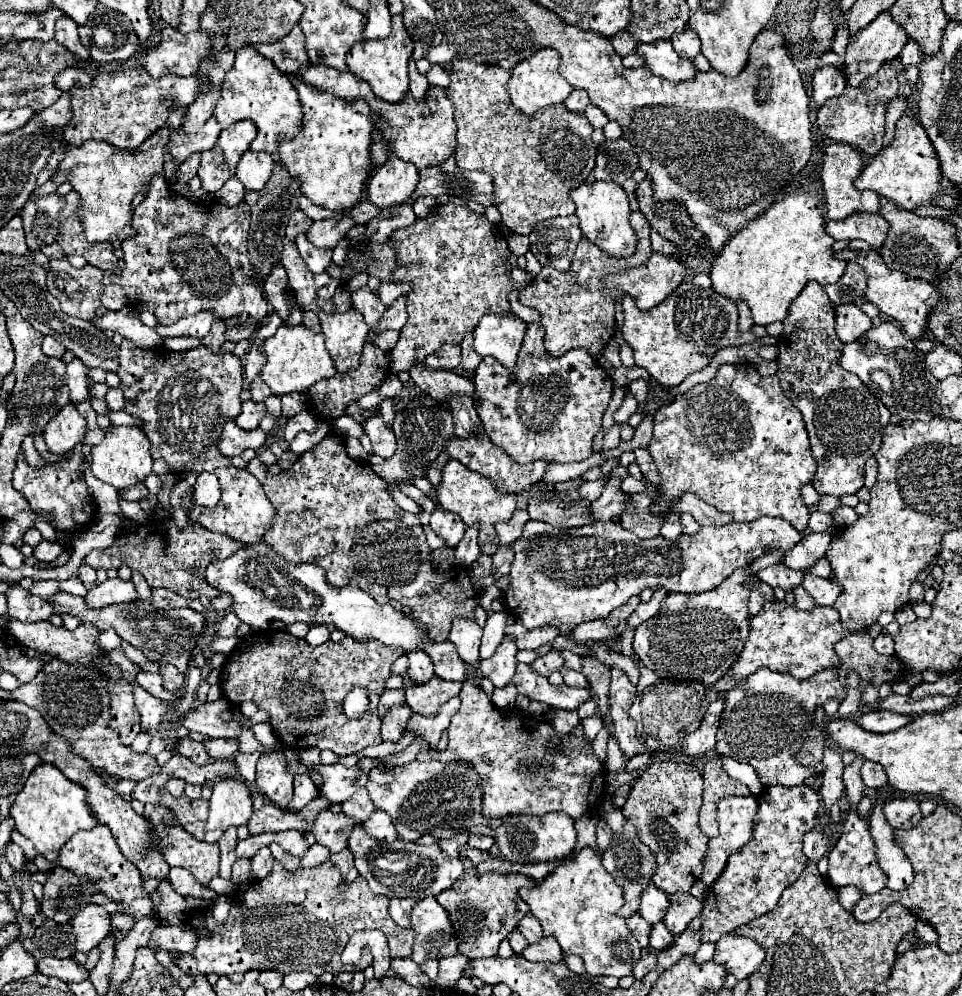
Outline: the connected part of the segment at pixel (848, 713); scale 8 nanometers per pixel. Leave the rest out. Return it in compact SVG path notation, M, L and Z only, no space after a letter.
M849 671L849 693L841 701L839 717L855 717L859 713L859 705L861 705L861 691L857 691L857 675Z

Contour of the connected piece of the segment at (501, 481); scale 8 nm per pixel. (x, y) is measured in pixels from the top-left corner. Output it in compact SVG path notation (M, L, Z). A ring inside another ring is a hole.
M471 433L467 439L459 439L459 437L451 437L447 443L445 443L445 451L429 465L429 471L425 475L425 479L433 485L433 489L437 489L437 485L441 483L441 473L443 473L443 467L449 459L457 459L461 461L465 467L489 477L493 481L493 487L499 491L499 493L521 493L525 489L529 489L531 485L535 485L537 481L541 481L545 469L547 469L547 461L535 461L535 463L527 463L527 465L521 465L521 463L513 463L509 459L509 455L505 455L505 451L501 451L501 447L493 445L491 439L485 435L485 433Z

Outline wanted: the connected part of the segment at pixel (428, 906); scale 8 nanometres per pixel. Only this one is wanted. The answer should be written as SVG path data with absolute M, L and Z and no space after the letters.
M425 897L413 905L411 927L415 931L413 955L415 963L423 963L429 957L457 955L457 941L451 931L447 911L437 903L435 897Z

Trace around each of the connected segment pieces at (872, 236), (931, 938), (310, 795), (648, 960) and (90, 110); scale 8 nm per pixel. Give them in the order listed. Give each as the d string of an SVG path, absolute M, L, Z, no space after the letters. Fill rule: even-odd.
M853 213L843 221L827 221L825 229L833 239L861 239L877 251L887 237L889 223L877 213Z
M917 921L917 925L915 925L915 935L917 935L917 939L921 939L921 941L927 941L927 943L935 943L937 941L937 931L929 925L929 923L923 923L923 921Z
M297 775L295 777L295 797L289 803L289 811L301 811L317 795L319 791L315 791L313 779L309 775Z
M647 951L643 957L641 957L641 961L633 967L633 975L637 977L637 979L641 979L641 977L645 977L653 967L655 967L655 963L657 963L657 957L655 957L655 953L653 951Z
M141 67L129 71L103 73L95 77L93 87L71 89L73 119L67 125L63 137L69 145L75 147L85 143L87 139L103 139L121 149L135 149L157 129L167 127L179 131L183 115L189 103L193 103L193 99L197 97L197 91L197 77L165 75L161 79L153 79Z

